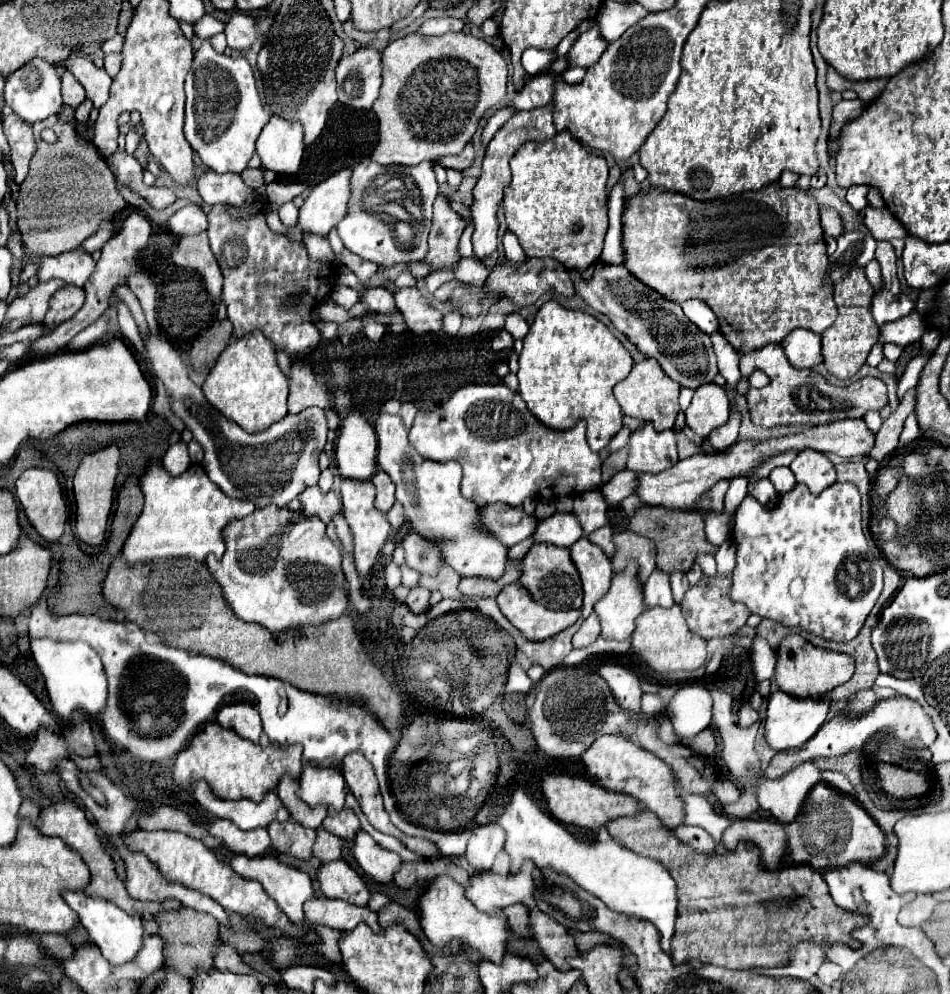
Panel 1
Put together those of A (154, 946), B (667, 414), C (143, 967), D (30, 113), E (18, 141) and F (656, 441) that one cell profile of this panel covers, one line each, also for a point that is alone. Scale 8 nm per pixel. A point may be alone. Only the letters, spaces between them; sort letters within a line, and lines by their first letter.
A C
B
D
E
F

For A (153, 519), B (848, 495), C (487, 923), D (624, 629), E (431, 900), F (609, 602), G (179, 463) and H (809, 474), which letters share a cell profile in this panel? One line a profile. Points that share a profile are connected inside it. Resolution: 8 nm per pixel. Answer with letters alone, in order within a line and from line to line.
A
B
C E
D F
G
H

